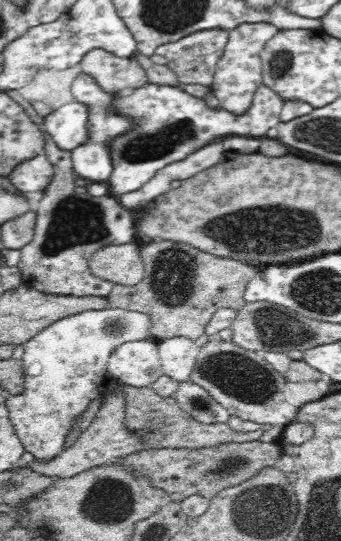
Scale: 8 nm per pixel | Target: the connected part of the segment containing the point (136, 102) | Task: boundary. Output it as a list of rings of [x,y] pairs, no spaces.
[[[146,82],[136,89],[128,88],[112,94],[110,110],[130,120],[132,129],[112,137],[108,141],[113,170],[109,177],[109,195],[122,195],[140,189],[156,173],[174,163],[186,159],[190,153],[204,145],[230,137],[262,137],[268,129],[280,123],[282,98],[264,83],[257,89],[250,107],[242,114],[232,113],[224,107],[212,108],[202,97],[195,97],[178,86]]]

